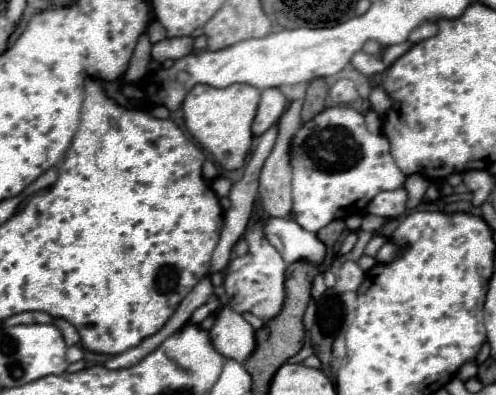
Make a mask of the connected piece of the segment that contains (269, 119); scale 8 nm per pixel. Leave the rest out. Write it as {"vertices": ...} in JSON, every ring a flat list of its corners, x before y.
{"vertices":[[279,88,261,90,261,102,253,122,253,134,261,136,269,126,273,126,285,112,285,104,287,104,287,98]]}

